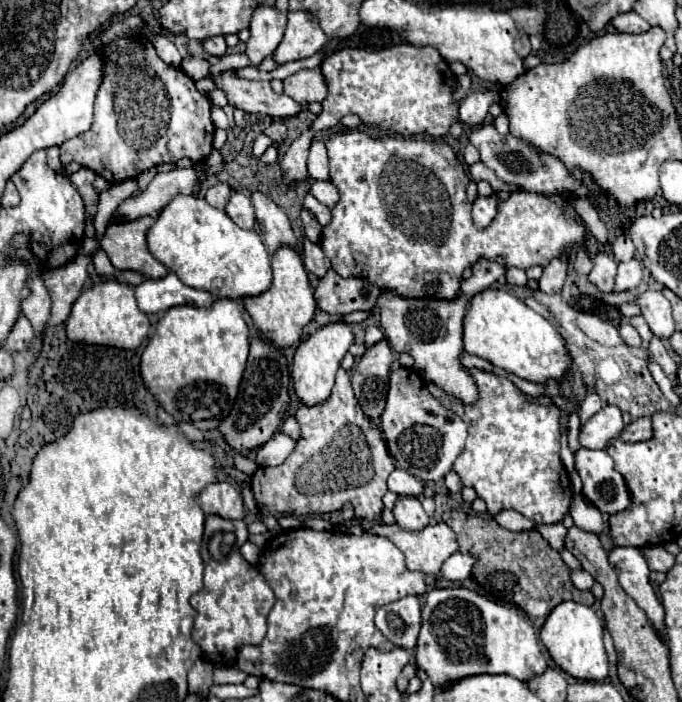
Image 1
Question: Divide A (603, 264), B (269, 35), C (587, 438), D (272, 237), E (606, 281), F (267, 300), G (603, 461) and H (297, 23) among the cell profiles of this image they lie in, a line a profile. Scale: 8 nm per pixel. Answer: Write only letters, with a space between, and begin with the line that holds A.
A E
B
C
D
F
G
H

